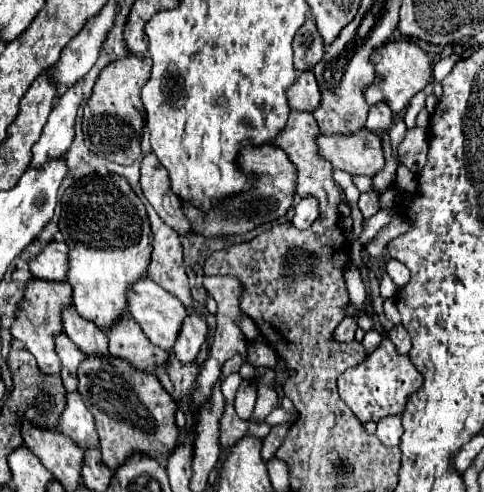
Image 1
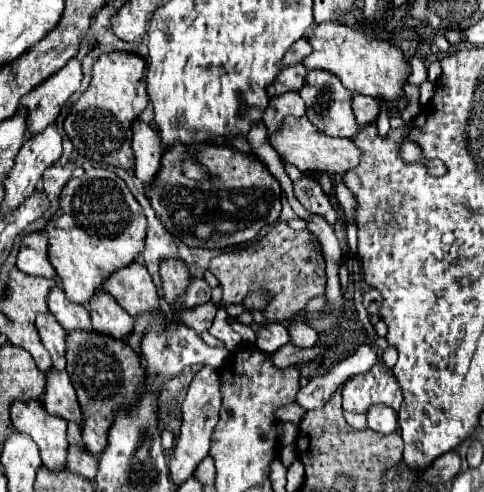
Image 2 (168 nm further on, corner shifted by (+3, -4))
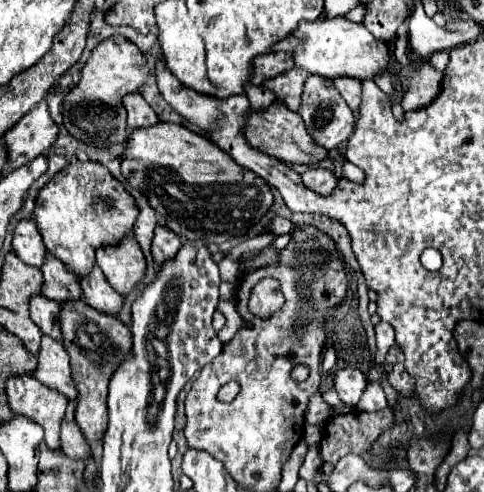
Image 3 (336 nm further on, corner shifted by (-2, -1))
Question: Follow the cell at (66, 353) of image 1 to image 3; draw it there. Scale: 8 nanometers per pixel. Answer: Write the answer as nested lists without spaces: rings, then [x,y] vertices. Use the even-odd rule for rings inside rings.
[[[38,294],[30,298],[30,318],[34,320],[34,324],[42,330],[42,334],[52,336],[54,340],[62,340],[62,332],[60,332],[60,324],[58,324],[58,312],[60,312],[60,304]]]

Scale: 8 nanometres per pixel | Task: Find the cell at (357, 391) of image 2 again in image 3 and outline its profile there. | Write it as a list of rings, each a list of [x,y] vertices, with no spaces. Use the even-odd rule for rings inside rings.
[[[342,368],[334,376],[334,390],[342,402],[356,404],[366,388],[368,380],[356,368]]]

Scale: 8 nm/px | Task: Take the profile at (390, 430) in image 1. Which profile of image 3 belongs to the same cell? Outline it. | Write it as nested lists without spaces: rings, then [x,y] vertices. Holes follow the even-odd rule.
[[[368,382],[368,386],[366,386],[356,408],[360,412],[378,412],[378,410],[386,408],[386,396],[384,396],[380,382]]]

